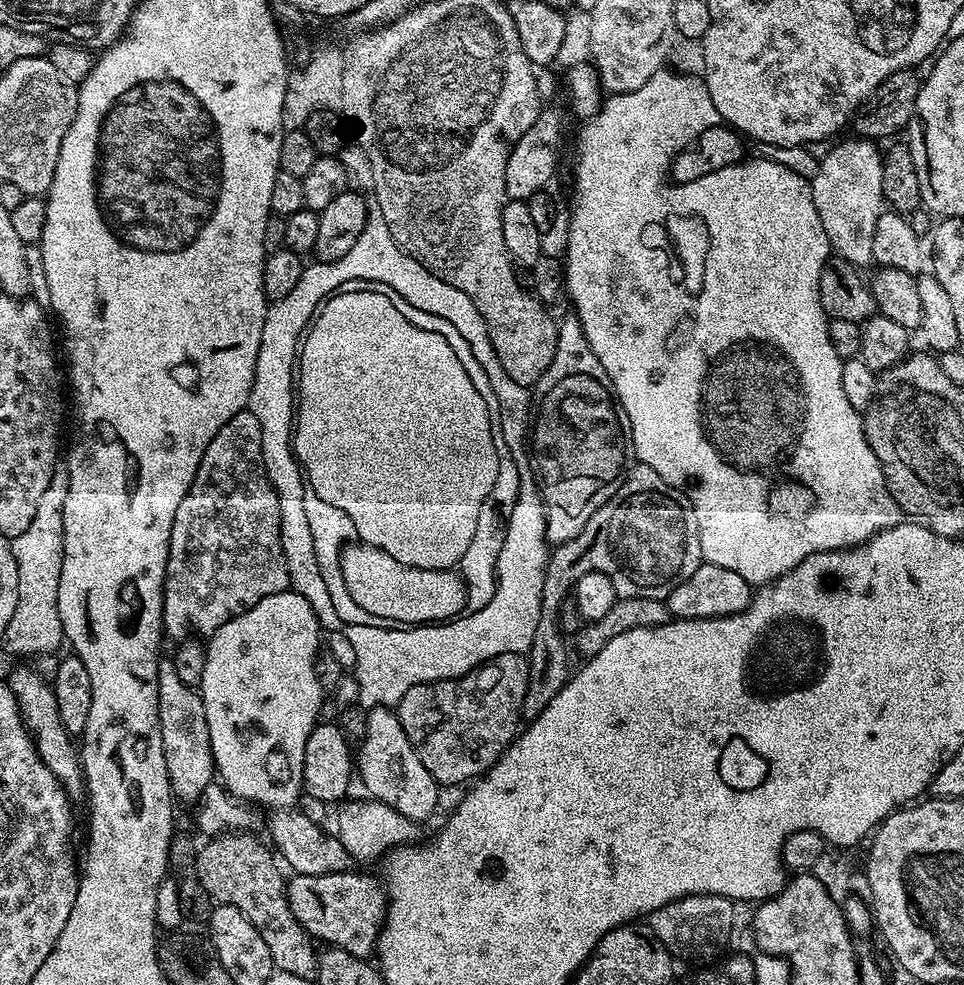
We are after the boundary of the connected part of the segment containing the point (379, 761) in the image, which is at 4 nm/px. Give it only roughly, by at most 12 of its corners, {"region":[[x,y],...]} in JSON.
{"region":[[373,708],[356,770],[373,799],[424,822],[440,785],[395,711]]}

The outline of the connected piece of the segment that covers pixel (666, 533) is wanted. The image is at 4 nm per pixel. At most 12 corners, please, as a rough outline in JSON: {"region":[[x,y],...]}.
{"region":[[636,462],[551,549],[523,719],[568,682],[560,607],[582,574],[667,601],[700,564],[690,498]]}

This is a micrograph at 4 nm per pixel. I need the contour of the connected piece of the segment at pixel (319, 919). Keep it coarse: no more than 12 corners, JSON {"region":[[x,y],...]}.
{"region":[[358,870],[287,881],[313,941],[368,958],[386,889]]}

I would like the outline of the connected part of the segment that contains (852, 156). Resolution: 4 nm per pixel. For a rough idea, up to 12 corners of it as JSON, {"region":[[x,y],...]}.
{"region":[[873,141],[831,145],[810,176],[829,249],[864,270],[886,210]]}

